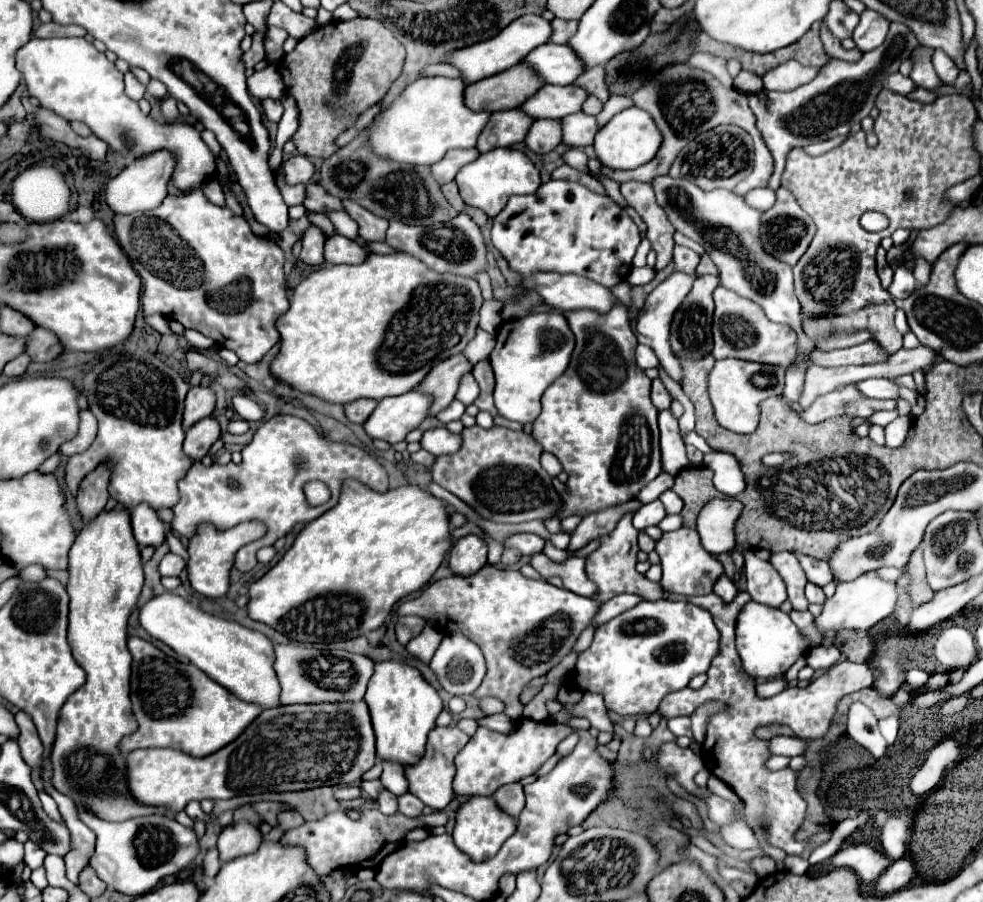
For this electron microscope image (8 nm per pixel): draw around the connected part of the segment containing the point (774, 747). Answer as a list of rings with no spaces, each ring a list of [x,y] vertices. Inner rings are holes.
[[[776,736],[770,740],[772,754],[784,754],[784,756],[802,756],[808,748],[808,742],[802,738],[790,738],[790,736]]]

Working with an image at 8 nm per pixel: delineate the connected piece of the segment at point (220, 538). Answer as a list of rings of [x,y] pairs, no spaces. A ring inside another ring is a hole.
[[[244,522],[224,532],[216,530],[214,526],[200,526],[198,532],[190,538],[190,546],[188,546],[188,554],[190,554],[188,578],[192,588],[206,598],[226,596],[230,588],[230,568],[234,564],[234,554],[242,546],[258,540],[262,534],[266,534],[266,526],[262,526],[262,522]]]

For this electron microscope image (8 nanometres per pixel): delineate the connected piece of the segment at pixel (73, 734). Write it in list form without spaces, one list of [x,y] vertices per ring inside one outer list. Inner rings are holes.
[[[116,506],[114,510],[102,510],[92,522],[88,522],[76,542],[70,548],[70,580],[68,580],[68,596],[70,596],[70,626],[68,626],[68,640],[72,646],[74,660],[86,670],[88,680],[86,684],[74,692],[66,704],[62,706],[58,718],[58,734],[52,744],[50,764],[52,764],[52,786],[72,798],[82,810],[108,820],[108,822],[122,822],[136,816],[150,816],[150,814],[164,814],[166,808],[154,808],[140,804],[128,788],[128,766],[126,758],[120,752],[118,744],[124,736],[130,736],[138,730],[138,722],[132,714],[130,704],[130,664],[132,656],[126,646],[126,624],[132,608],[138,602],[144,572],[142,572],[142,558],[140,546],[134,540],[132,526],[130,526],[130,510]]]

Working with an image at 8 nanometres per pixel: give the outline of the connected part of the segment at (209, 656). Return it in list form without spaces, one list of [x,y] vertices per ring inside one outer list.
[[[164,592],[152,596],[140,608],[140,626],[156,640],[164,642],[176,654],[188,658],[194,666],[198,666],[204,674],[214,678],[218,684],[226,686],[240,700],[254,702],[260,706],[278,706],[278,678],[274,674],[274,648],[270,640],[250,628],[240,626],[234,620],[226,620],[222,616],[208,614],[198,606],[192,606],[186,598]]]

